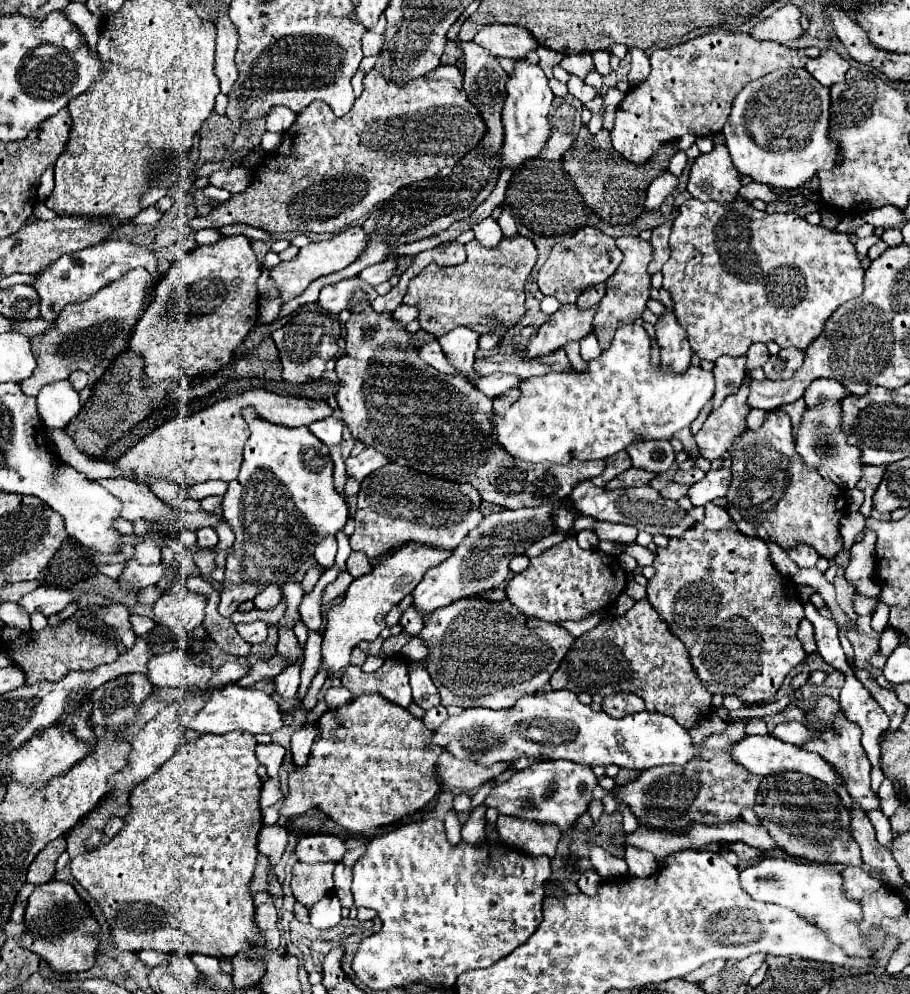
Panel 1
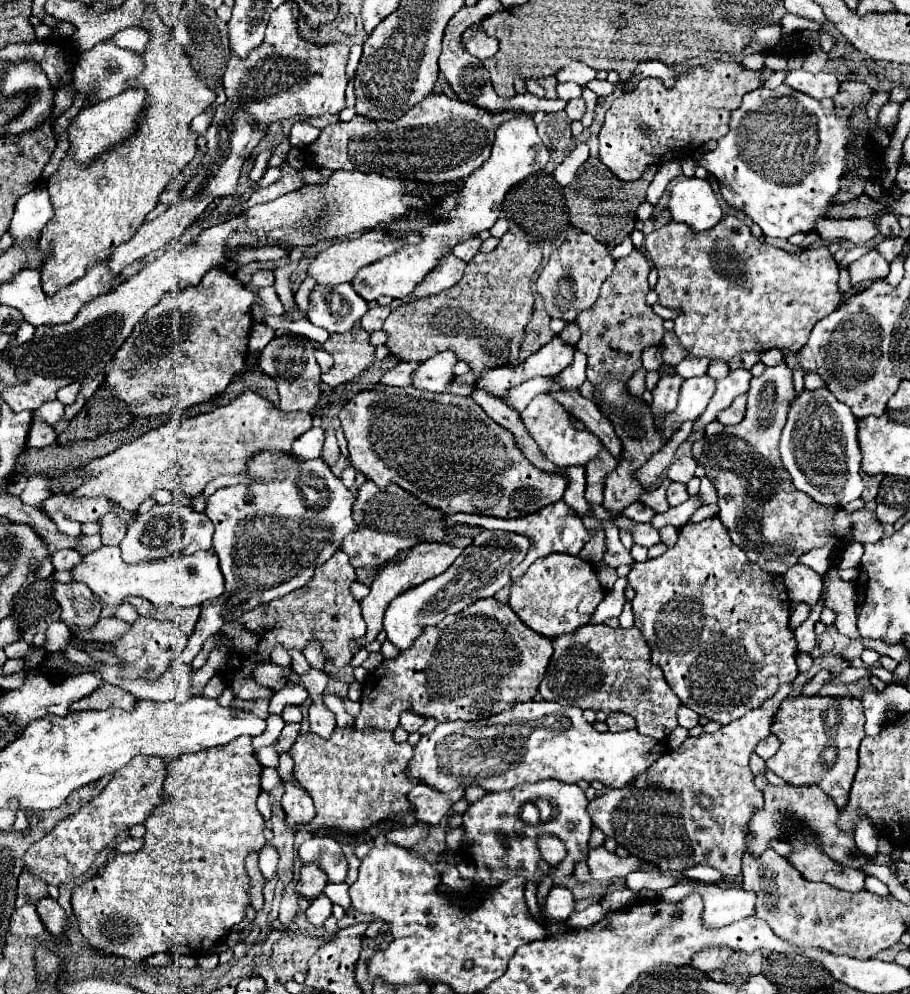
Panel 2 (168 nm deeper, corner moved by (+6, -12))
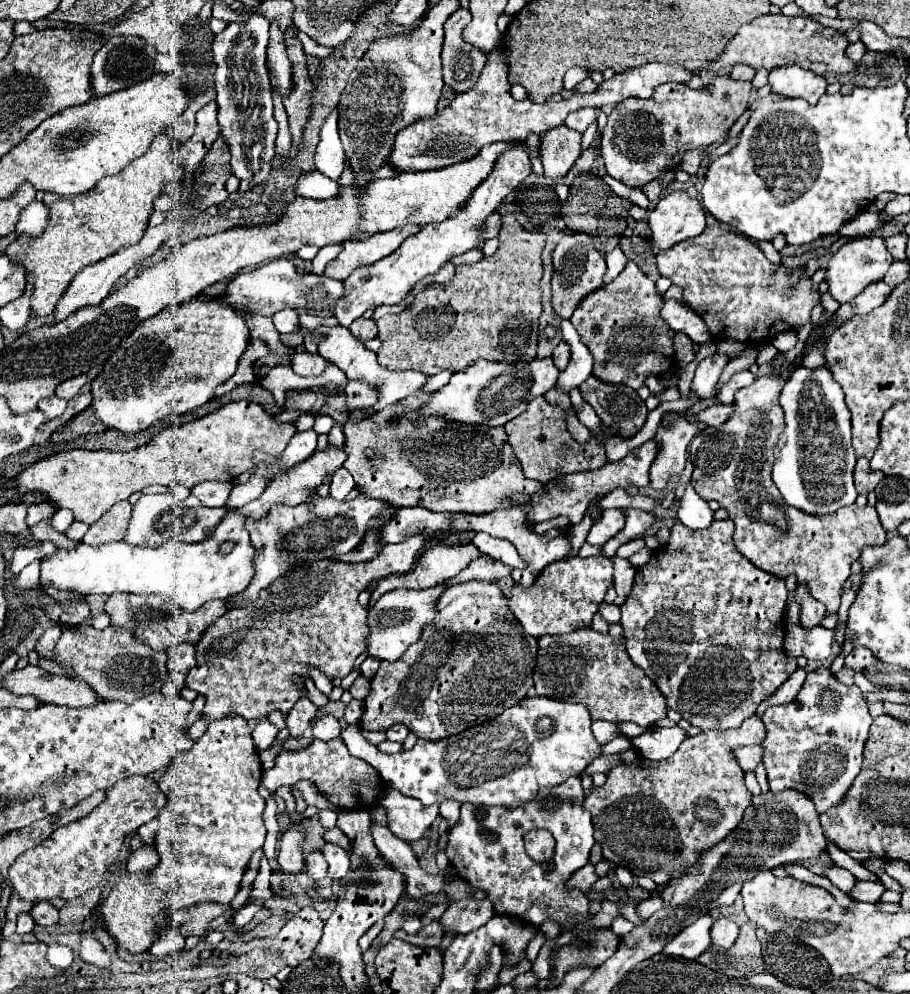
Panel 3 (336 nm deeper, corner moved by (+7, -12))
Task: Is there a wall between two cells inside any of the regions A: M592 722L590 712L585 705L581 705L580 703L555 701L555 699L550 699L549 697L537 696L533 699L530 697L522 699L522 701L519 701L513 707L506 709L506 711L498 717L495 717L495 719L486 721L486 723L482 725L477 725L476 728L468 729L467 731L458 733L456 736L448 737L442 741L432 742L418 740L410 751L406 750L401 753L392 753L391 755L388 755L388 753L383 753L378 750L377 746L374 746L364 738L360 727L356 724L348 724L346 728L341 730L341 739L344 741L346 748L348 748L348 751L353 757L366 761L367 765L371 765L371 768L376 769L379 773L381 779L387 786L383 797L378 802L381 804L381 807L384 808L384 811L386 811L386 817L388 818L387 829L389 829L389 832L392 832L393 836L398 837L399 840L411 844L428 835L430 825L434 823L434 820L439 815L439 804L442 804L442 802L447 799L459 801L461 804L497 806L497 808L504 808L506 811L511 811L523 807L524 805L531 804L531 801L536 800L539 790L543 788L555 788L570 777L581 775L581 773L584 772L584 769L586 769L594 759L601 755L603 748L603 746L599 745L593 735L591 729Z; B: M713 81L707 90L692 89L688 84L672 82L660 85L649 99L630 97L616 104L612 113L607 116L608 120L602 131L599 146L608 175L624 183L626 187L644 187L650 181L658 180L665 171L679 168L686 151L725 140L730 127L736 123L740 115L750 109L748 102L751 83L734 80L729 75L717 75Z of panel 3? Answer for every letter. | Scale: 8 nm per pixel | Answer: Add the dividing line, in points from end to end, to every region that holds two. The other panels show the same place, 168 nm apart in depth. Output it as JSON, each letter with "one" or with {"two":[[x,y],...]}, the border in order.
{"A":{"two":[[387,788],[395,788],[406,796],[427,805],[438,804]]},"B":"one"}

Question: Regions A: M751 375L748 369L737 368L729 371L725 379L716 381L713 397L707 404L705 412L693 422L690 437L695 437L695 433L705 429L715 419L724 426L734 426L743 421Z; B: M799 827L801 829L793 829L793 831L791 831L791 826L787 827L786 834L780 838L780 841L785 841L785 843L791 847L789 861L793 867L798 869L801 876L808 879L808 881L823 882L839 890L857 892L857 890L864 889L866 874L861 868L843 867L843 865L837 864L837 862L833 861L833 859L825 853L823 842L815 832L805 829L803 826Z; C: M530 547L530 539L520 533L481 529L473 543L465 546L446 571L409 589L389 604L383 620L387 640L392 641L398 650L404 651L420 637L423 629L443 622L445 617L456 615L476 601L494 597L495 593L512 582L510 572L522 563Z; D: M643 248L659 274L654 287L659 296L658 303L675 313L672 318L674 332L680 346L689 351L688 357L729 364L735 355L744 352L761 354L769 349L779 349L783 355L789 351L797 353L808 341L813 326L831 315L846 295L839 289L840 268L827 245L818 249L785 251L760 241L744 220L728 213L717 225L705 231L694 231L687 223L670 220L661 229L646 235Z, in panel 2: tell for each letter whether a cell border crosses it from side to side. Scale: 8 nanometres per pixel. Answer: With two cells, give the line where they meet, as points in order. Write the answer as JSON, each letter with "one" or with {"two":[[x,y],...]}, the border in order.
{"A":{"two":[[746,393],[739,394],[716,415],[717,418]]},"B":"one","C":"one","D":"one"}

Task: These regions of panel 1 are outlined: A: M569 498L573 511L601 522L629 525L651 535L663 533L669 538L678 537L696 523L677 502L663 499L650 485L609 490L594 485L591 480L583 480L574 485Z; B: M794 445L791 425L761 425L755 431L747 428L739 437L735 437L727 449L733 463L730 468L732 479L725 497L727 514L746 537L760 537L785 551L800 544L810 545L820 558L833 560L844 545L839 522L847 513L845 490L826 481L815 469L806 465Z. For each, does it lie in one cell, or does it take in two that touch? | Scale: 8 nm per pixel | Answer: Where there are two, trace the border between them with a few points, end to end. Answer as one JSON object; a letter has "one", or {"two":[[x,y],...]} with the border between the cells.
{"A":"one","B":"one"}

